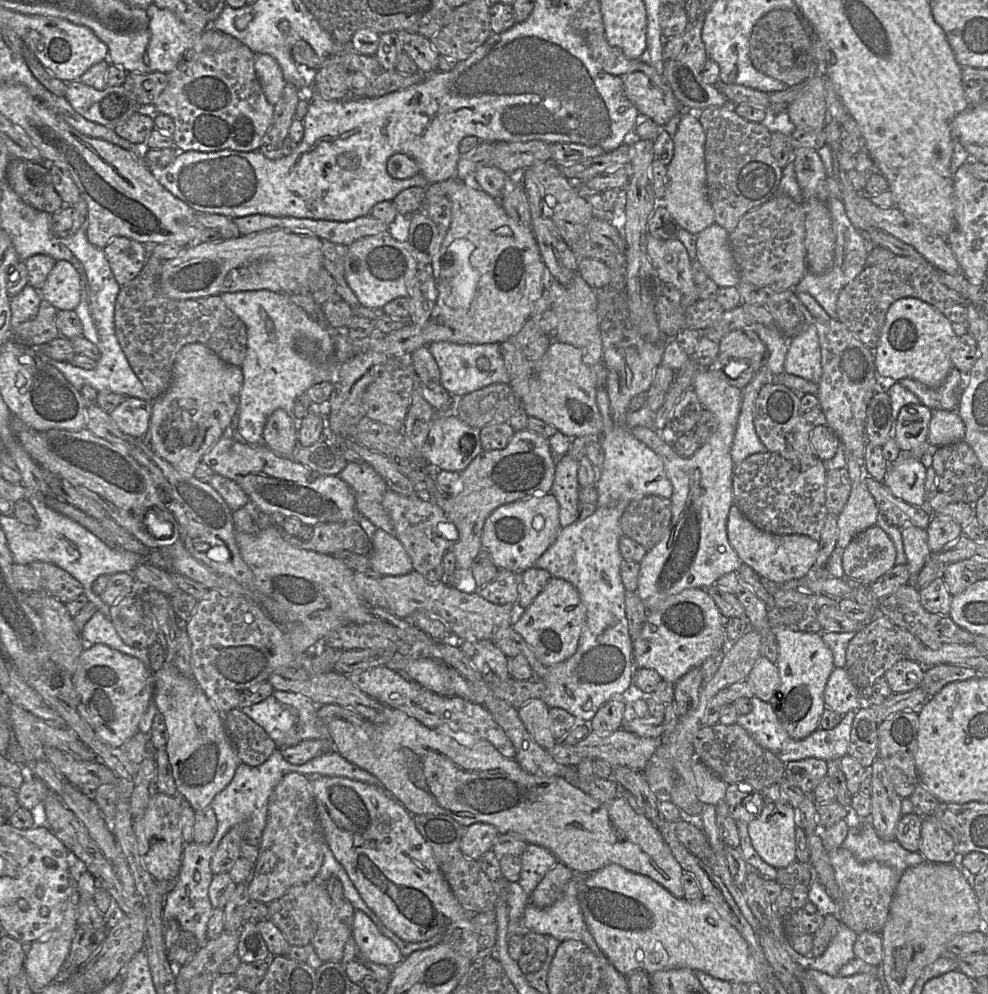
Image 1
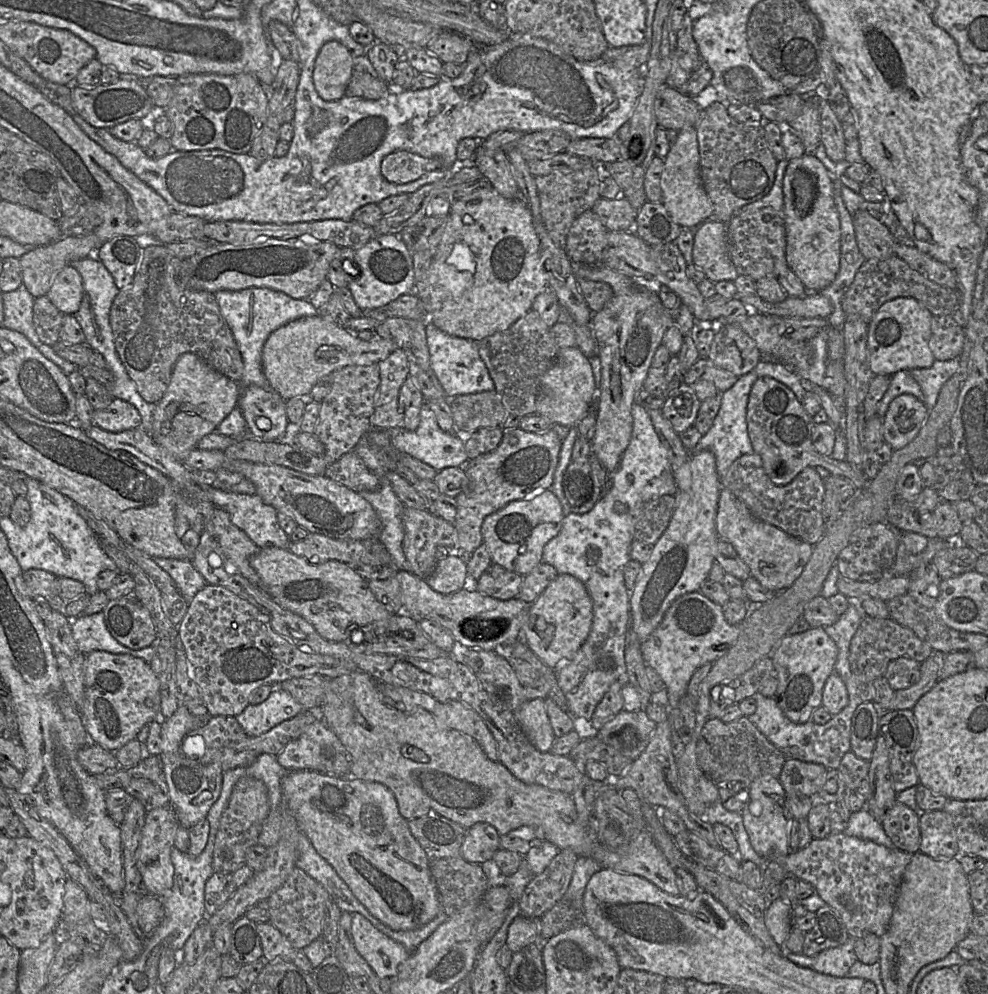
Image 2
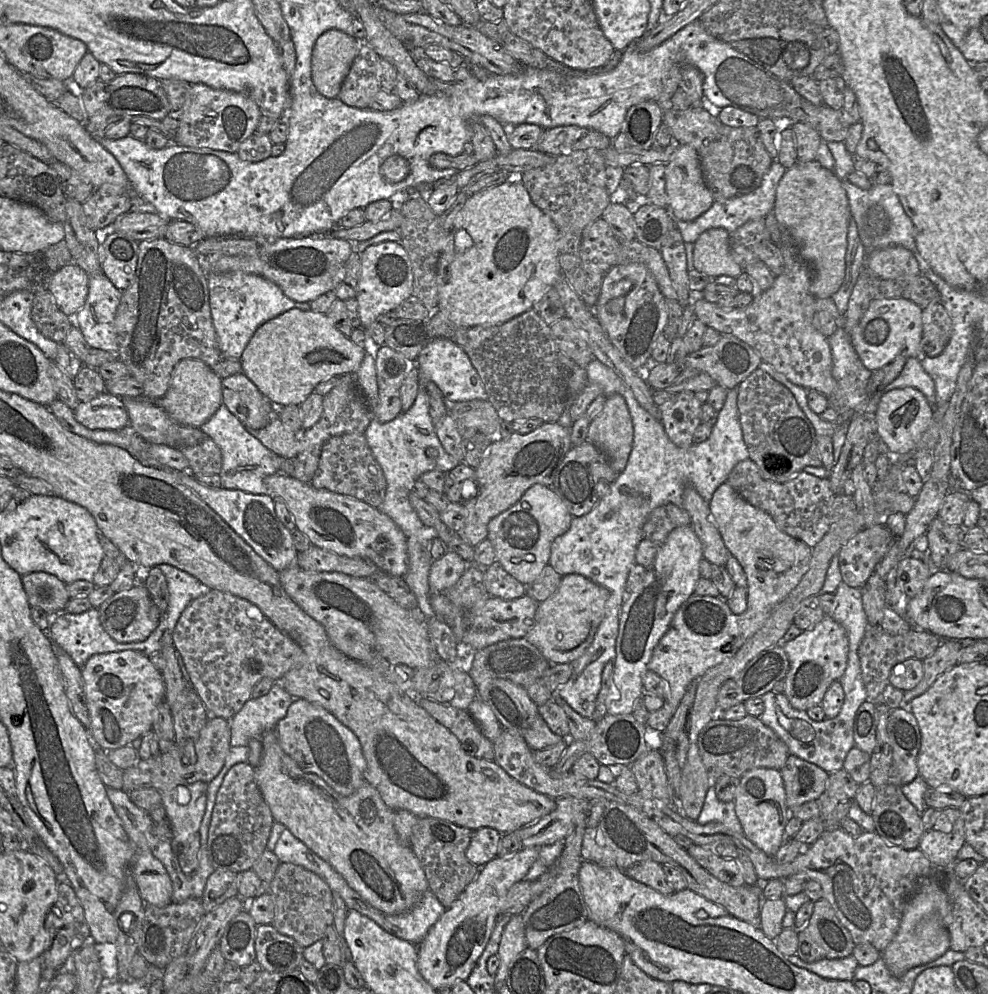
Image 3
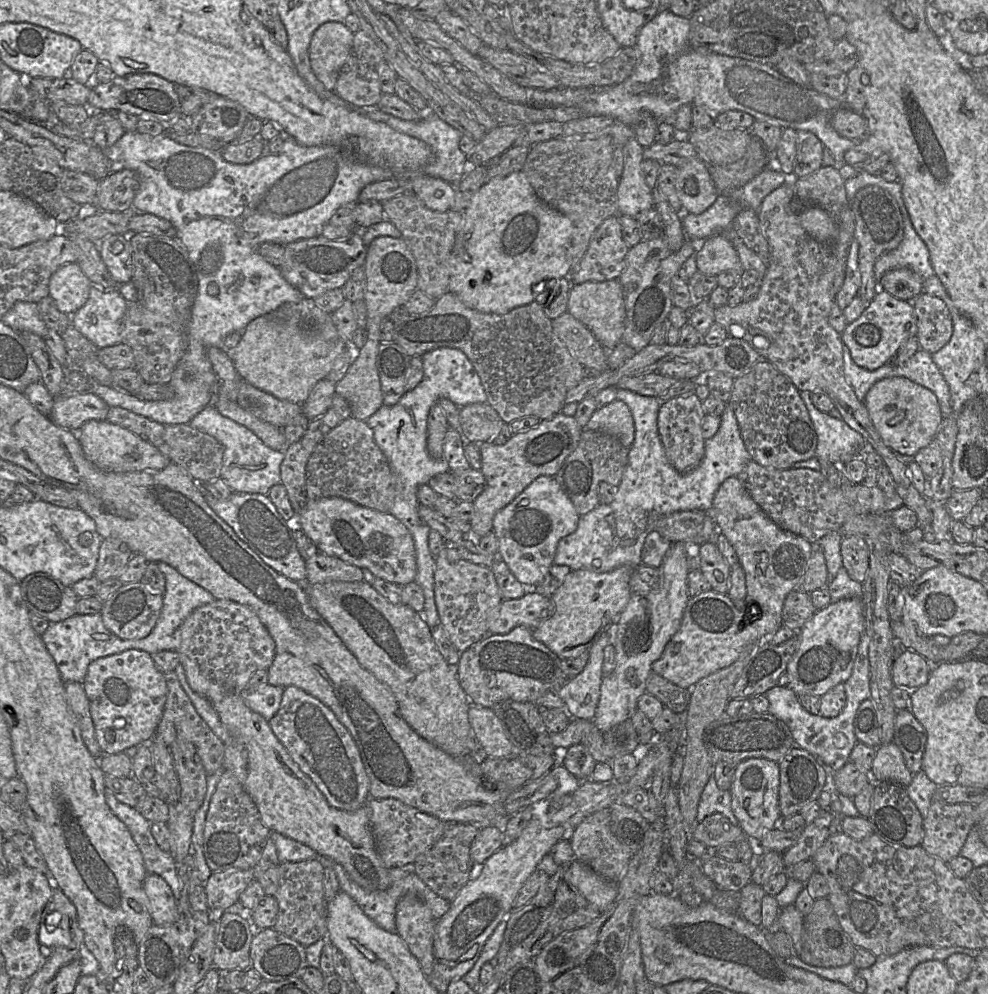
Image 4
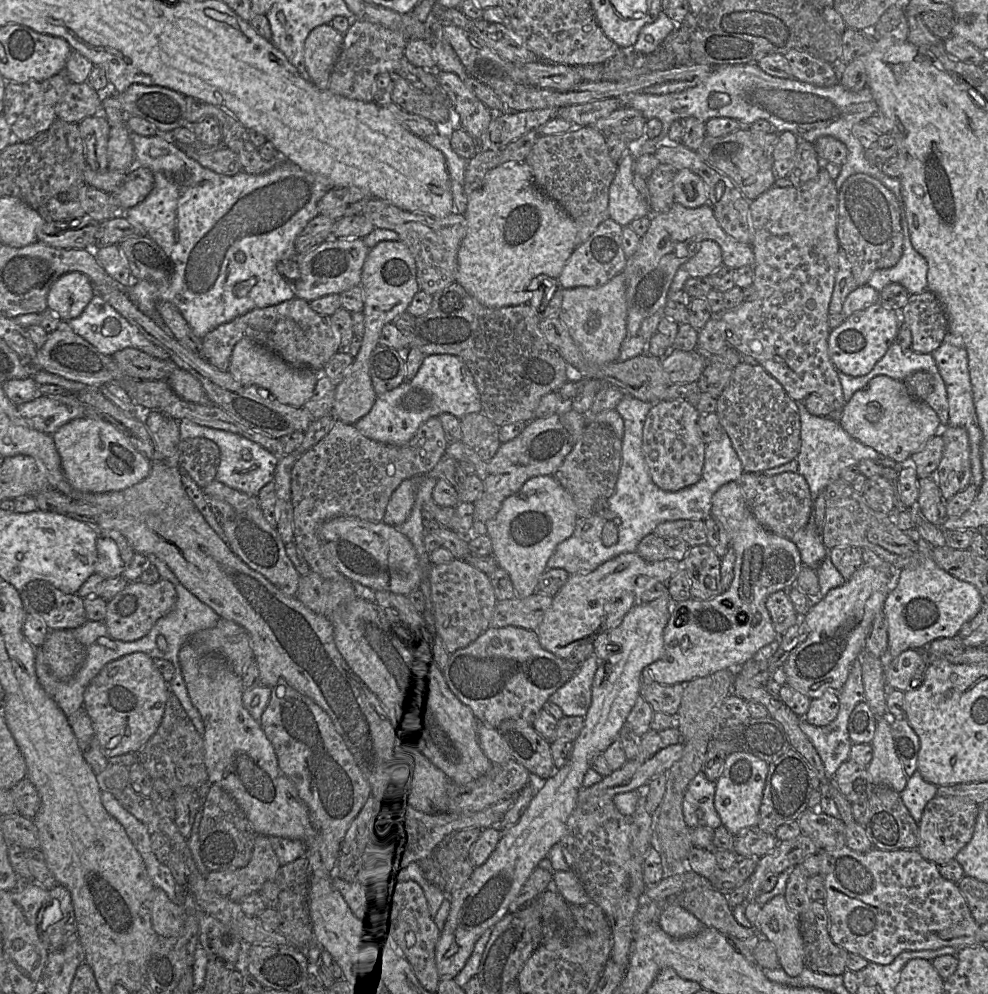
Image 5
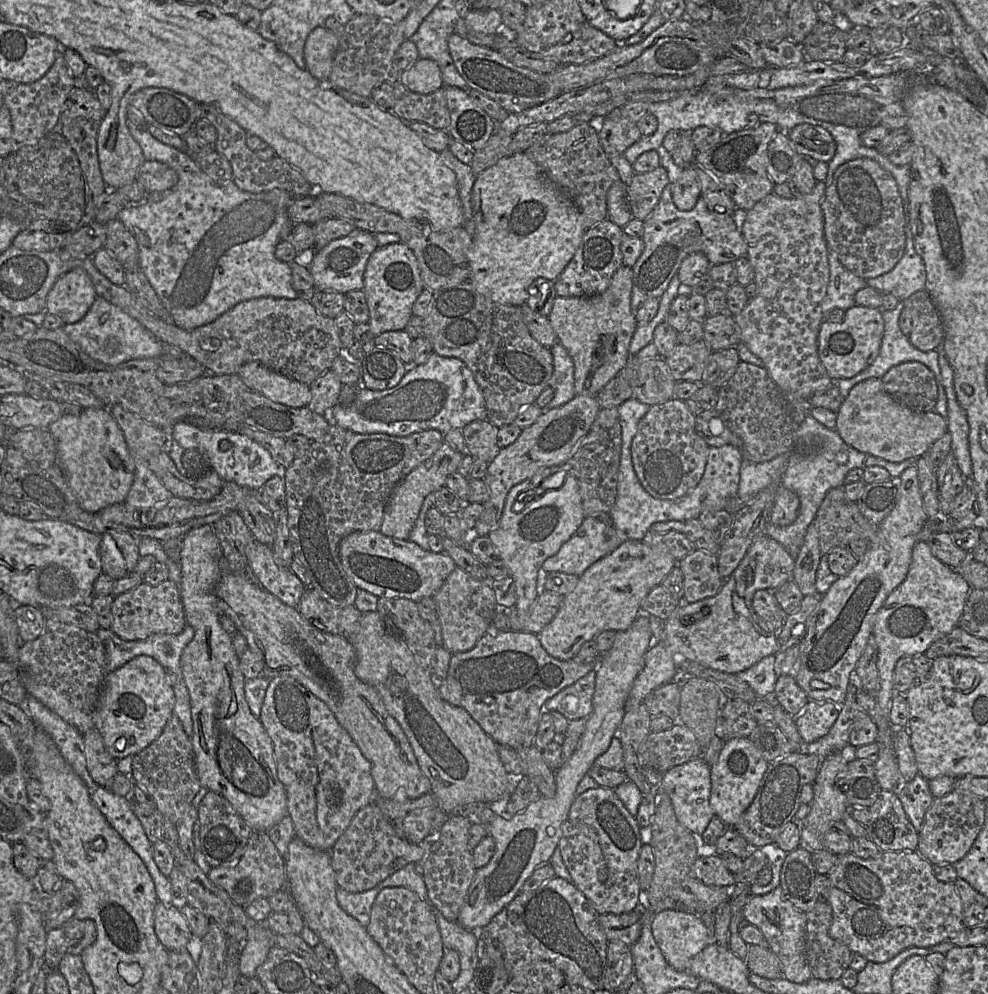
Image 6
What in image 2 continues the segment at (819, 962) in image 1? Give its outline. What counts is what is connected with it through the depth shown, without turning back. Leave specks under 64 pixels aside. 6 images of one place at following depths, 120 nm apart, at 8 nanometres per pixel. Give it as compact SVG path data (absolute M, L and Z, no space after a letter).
M849 937L843 945L823 950L811 957L802 953L794 954L786 948L781 948L781 953L798 966L806 967L825 975L845 977L851 966L857 961L854 952L856 940Z

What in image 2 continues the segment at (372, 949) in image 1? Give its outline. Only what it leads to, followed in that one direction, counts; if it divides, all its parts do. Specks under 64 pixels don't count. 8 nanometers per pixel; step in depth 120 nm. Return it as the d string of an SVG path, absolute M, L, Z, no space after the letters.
M360 913L352 914L351 931L355 948L380 978L394 978L397 975L398 966L411 954L402 944L375 928Z

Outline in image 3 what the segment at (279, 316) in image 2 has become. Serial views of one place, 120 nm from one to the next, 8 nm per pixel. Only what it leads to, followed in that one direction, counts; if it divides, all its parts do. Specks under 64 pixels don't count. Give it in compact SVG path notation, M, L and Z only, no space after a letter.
M241 271L207 274L211 317L221 353L240 360L242 353L259 326L292 309L310 310L309 302L296 302L287 297L274 282L256 274Z

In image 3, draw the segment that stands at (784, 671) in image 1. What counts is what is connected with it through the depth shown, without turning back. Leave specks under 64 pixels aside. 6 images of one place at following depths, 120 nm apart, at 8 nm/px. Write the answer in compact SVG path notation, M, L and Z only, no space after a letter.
M825 615L815 626L804 630L793 640L782 642L782 645L790 663L789 671L784 678L784 694L791 706L807 711L820 705L831 683L839 680L847 667L849 641L846 630L832 615Z

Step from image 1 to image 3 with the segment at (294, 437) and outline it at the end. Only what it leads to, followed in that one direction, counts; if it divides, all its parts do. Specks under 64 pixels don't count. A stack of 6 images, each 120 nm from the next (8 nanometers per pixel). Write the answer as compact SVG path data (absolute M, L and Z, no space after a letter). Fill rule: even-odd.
M243 372L222 379L222 402L240 420L246 430L264 428L269 424L271 418L277 417L274 416L274 408L269 398L262 394ZM239 405L247 407L248 412L241 413L238 409Z

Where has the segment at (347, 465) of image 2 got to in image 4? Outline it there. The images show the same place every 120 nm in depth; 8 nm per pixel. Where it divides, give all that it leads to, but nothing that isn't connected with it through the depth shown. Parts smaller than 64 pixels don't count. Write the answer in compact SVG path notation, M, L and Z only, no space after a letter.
M347 418L329 431L315 446L305 472L308 500L341 497L361 506L388 513L396 494L395 478L388 460L377 446L365 421Z

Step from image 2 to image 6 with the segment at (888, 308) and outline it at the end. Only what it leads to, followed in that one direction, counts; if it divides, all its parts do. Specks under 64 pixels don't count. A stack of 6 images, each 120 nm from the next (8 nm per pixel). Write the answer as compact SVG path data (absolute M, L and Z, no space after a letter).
M855 305L840 322L823 321L818 333L819 358L832 380L852 378L877 358L884 335L884 320L878 308Z

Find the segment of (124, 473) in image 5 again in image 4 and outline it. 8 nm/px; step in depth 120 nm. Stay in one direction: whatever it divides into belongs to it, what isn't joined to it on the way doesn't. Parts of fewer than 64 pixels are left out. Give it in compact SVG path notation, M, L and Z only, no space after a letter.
M107 420L87 421L75 433L86 458L96 467L104 471L116 473L160 471L171 462L153 444Z

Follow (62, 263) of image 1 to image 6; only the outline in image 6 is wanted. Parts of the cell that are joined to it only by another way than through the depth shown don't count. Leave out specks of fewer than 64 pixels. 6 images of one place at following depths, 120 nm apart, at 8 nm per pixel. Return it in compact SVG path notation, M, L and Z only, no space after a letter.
M74 268L55 281L47 295L45 311L59 317L64 324L73 324L86 315L96 297L85 270Z

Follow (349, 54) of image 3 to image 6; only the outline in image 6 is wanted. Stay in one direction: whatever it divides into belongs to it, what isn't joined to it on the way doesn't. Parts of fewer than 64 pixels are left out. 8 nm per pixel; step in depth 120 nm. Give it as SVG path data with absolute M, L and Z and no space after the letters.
M323 26L313 29L304 45L305 69L318 80L328 80L339 38Z

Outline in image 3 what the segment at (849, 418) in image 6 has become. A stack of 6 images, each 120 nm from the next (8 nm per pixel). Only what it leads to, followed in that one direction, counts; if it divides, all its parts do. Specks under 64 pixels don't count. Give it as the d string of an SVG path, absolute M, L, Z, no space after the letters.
M904 387L884 393L875 412L876 434L886 444L889 452L905 454L911 451L928 428L933 416L925 395L916 388Z

